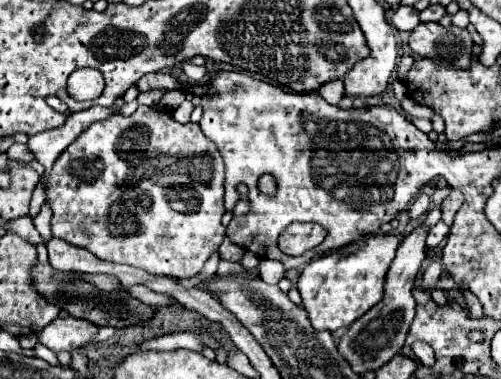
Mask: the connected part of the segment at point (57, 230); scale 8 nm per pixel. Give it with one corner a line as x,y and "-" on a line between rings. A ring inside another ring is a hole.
138,106
138,110
124,118
118,114
108,116
106,120
94,122
90,124
54,162
52,170
48,176
44,176
44,188
46,188
46,202
50,204
52,210
52,236
54,238
62,238
68,244
76,246
76,248
86,248
88,252
92,252
96,258
106,260
106,262
116,262
116,264
128,264
128,266
136,266
146,270
152,276
166,276
166,278
192,278
196,274
200,274
200,270
204,268
206,260
210,258
210,254
214,250
218,250
222,238
224,238
224,226
222,226
222,216
224,216
224,162
222,156
216,148
216,144
212,144
212,140
208,140
198,124
178,124
172,118
172,112
154,112
148,106
-
172,200
176,200
178,208
172,206

